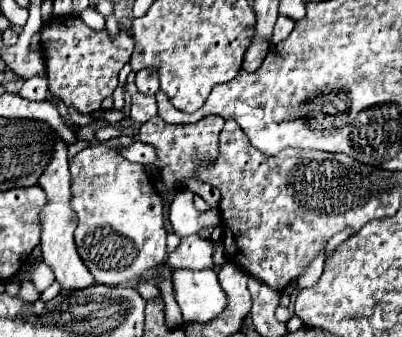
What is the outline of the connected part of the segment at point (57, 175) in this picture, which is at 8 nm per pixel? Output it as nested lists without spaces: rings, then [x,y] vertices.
[[[57,141],[55,145],[55,153],[53,153],[53,161],[49,163],[49,169],[45,169],[45,173],[41,175],[39,187],[47,193],[49,203],[43,209],[43,221],[40,245],[42,250],[43,262],[49,265],[55,273],[55,281],[65,289],[65,291],[73,291],[73,289],[85,289],[89,285],[93,285],[93,275],[85,269],[85,263],[81,261],[75,241],[73,241],[73,231],[77,227],[77,215],[73,213],[71,205],[69,205],[69,169],[67,169],[67,145],[63,141]]]

